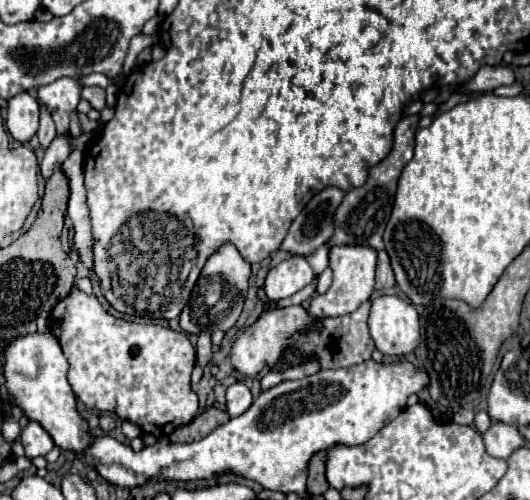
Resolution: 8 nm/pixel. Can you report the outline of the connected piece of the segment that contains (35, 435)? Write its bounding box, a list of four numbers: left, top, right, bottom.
[19,421,55,459]

